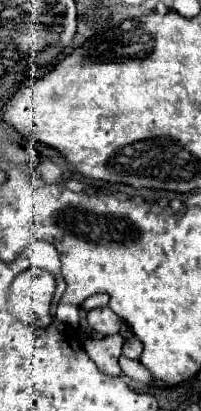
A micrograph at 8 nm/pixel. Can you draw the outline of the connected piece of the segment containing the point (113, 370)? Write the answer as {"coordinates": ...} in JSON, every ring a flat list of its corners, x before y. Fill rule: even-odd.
{"coordinates":[[113,334,101,340,95,338,85,338,83,340,83,348,89,354,89,358,97,364,97,368,105,374,105,376,119,376,121,368,117,364,117,358,121,356,121,348,123,348,123,336,121,334]]}

